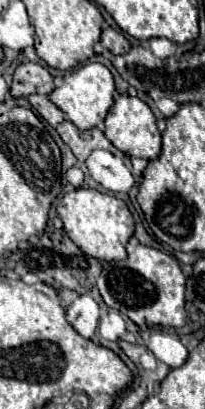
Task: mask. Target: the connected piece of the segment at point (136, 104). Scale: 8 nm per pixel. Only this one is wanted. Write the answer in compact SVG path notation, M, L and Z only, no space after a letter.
M131 95L117 97L115 105L105 117L105 137L129 157L141 157L151 161L157 159L161 153L161 133L155 125L155 115L147 107L147 103L143 103L139 97L131 97Z

